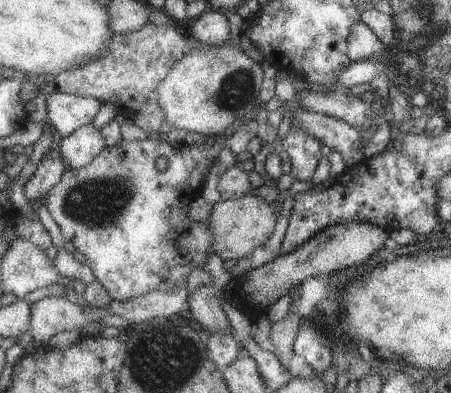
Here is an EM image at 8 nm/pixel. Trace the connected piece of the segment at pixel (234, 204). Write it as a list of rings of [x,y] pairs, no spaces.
[[[248,193],[237,199],[221,199],[212,205],[210,218],[207,220],[215,237],[214,254],[220,256],[223,261],[248,256],[256,246],[262,246],[270,238],[276,219],[264,198],[256,195]]]

